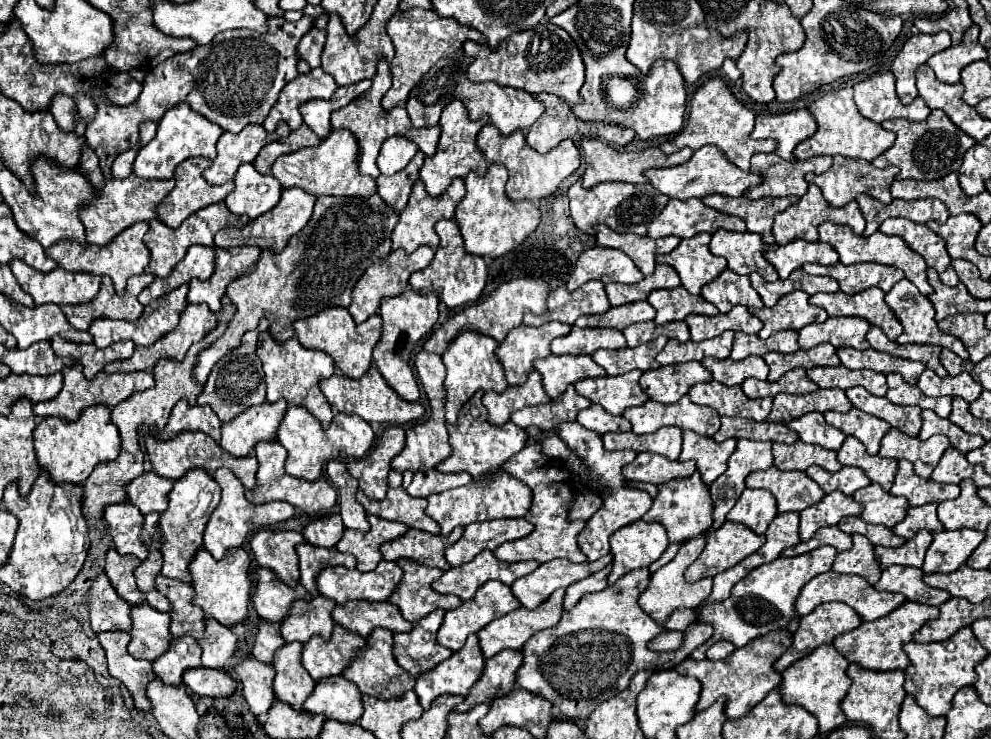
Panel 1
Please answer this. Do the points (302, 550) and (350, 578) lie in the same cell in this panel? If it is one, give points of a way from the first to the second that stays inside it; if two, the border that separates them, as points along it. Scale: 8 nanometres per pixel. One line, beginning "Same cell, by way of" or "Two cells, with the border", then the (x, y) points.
Two cells, with the border (319, 595), (319, 592), (316, 588), (316, 578), (321, 569), (336, 566), (348, 567), (349, 569), (356, 568)

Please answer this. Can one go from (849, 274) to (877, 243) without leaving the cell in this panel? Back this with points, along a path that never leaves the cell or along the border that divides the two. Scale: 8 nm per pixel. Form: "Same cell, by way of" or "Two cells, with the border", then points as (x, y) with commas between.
Two cells, with the border (840, 262), (847, 265), (862, 262), (882, 263), (883, 265), (890, 265), (891, 267), (897, 267), (897, 269), (902, 269), (904, 271), (905, 278)

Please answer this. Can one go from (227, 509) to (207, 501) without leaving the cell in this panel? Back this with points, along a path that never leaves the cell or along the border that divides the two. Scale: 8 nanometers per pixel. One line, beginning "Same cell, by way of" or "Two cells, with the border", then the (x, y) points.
Two cells, with the border (203, 547), (202, 538), (205, 527), (209, 517), (211, 517), (211, 513), (217, 508), (221, 500), (221, 488), (210, 474)

